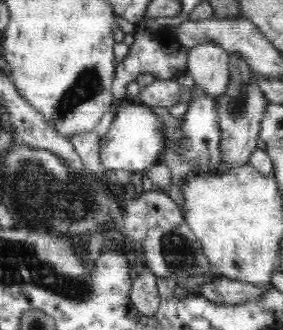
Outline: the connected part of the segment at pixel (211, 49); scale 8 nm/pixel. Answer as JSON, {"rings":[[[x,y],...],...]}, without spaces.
{"rings":[[[205,41],[201,45],[188,49],[188,61],[185,70],[191,74],[194,84],[205,89],[205,93],[215,97],[215,102],[224,88],[231,82],[229,53],[215,41]]]}

